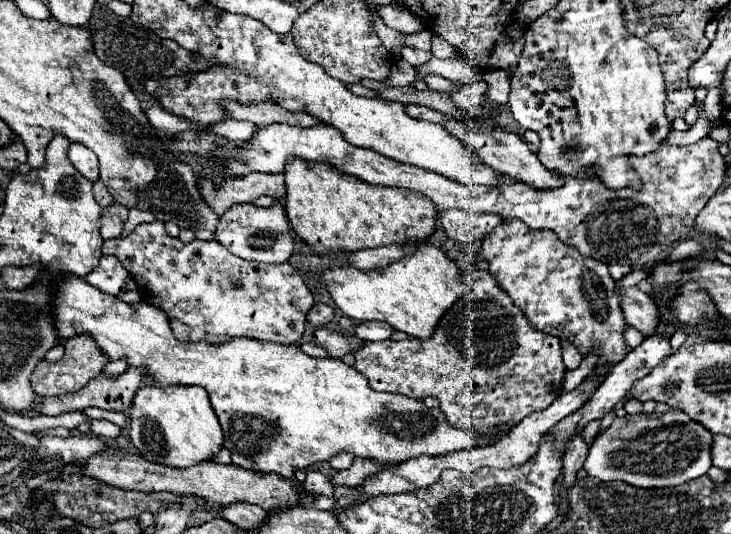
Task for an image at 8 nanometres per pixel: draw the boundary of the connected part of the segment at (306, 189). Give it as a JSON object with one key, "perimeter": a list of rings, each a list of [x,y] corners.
{"perimeter":[[[289,158],[283,176],[289,222],[299,238],[319,254],[427,240],[435,230],[437,210],[433,202],[423,194],[413,194],[413,190],[369,186],[359,178],[337,172],[329,162],[305,162],[303,158]]]}

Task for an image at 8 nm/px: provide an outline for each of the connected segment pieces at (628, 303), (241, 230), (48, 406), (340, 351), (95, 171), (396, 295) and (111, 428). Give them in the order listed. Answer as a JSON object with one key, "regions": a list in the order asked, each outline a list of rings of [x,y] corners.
{"regions":[[[[645,268],[629,272],[617,284],[621,288],[621,308],[629,326],[637,328],[643,336],[653,336],[659,326],[659,308],[653,298],[641,290],[637,284],[647,276]]],[[[241,204],[229,208],[219,218],[215,238],[239,258],[249,258],[257,262],[281,264],[287,262],[293,254],[293,238],[289,234],[289,222],[281,204],[273,204],[273,208],[261,208],[255,204]]],[[[129,366],[123,374],[111,378],[107,374],[99,374],[99,378],[95,378],[93,382],[85,384],[79,392],[75,394],[65,394],[65,396],[57,396],[57,398],[45,398],[41,404],[39,404],[39,412],[41,414],[47,414],[47,416],[57,416],[57,414],[63,414],[63,412],[71,412],[71,410],[83,410],[87,406],[97,406],[97,408],[103,408],[103,410],[119,410],[119,412],[125,412],[131,408],[131,402],[133,402],[133,396],[137,392],[137,388],[145,382],[149,382],[149,376],[145,374],[145,370],[141,368],[133,368]]],[[[319,326],[313,332],[311,344],[325,348],[331,358],[343,358],[347,352],[355,352],[361,346],[361,340],[357,340],[355,336],[347,338],[331,326]]],[[[73,142],[69,146],[69,160],[71,164],[91,182],[95,182],[99,178],[99,160],[97,156],[87,148],[87,146],[81,146],[79,142]]],[[[423,244],[415,254],[407,256],[407,260],[399,260],[393,262],[381,270],[355,270],[355,266],[351,264],[339,264],[335,268],[327,268],[321,272],[321,280],[327,288],[327,292],[331,294],[335,306],[353,320],[383,320],[387,324],[391,324],[395,330],[403,330],[409,336],[415,338],[429,338],[439,322],[439,318],[445,314],[447,308],[451,308],[455,304],[455,300],[469,292],[469,286],[461,280],[461,274],[455,266],[453,260],[449,260],[445,256],[445,252],[441,252],[439,248],[431,246],[431,244]]],[[[91,422],[91,430],[93,434],[109,438],[109,440],[115,440],[121,434],[121,428],[115,426],[113,422]]]]}

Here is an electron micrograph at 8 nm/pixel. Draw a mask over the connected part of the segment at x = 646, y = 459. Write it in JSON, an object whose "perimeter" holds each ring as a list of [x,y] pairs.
{"perimeter":[[[683,410],[631,414],[615,418],[613,424],[599,432],[589,446],[585,472],[603,482],[621,480],[637,488],[669,488],[681,486],[693,478],[707,474],[711,468],[713,434],[693,422]]]}

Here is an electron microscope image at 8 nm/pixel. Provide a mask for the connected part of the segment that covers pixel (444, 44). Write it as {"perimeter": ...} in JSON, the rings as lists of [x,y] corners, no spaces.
{"perimeter":[[[433,34],[431,42],[433,42],[433,46],[431,46],[433,56],[437,56],[437,58],[457,58],[459,56],[459,52],[447,40],[443,40],[441,36]]]}

